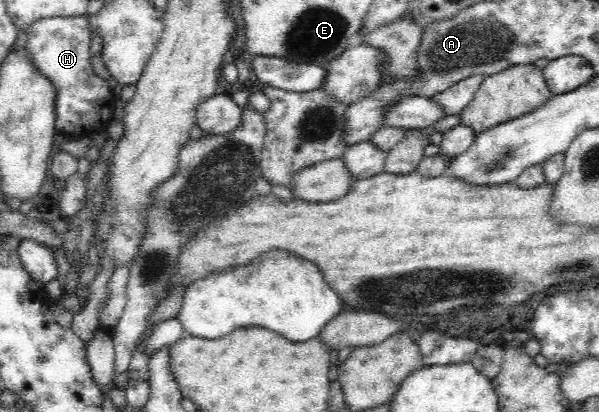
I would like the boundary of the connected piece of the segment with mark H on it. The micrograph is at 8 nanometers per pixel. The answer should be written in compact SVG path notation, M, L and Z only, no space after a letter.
M88 16L38 19L26 31L27 50L35 66L56 86L56 133L78 137L104 131L113 120L116 99L107 81L99 78L90 64L89 45L94 34Z

